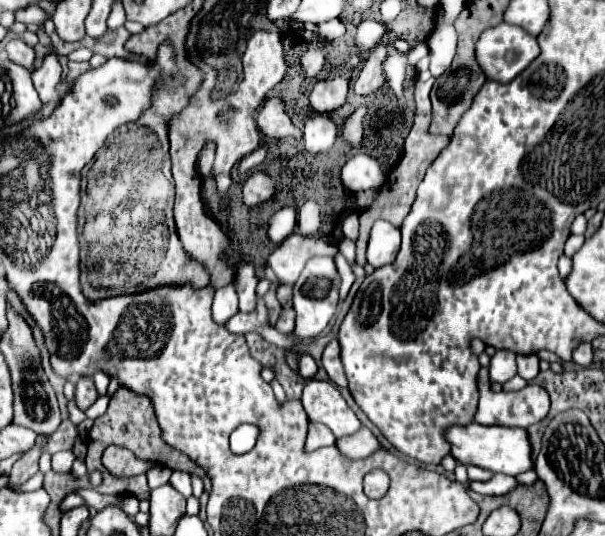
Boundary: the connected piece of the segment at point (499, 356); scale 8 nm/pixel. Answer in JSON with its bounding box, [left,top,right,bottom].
[488,350,516,384]

